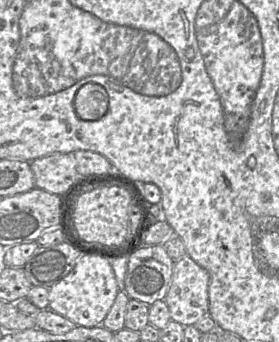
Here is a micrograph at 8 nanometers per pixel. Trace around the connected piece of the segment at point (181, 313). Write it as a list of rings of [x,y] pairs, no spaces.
[[[189,255],[175,260],[165,302],[171,319],[183,326],[194,325],[209,315],[210,275]]]

